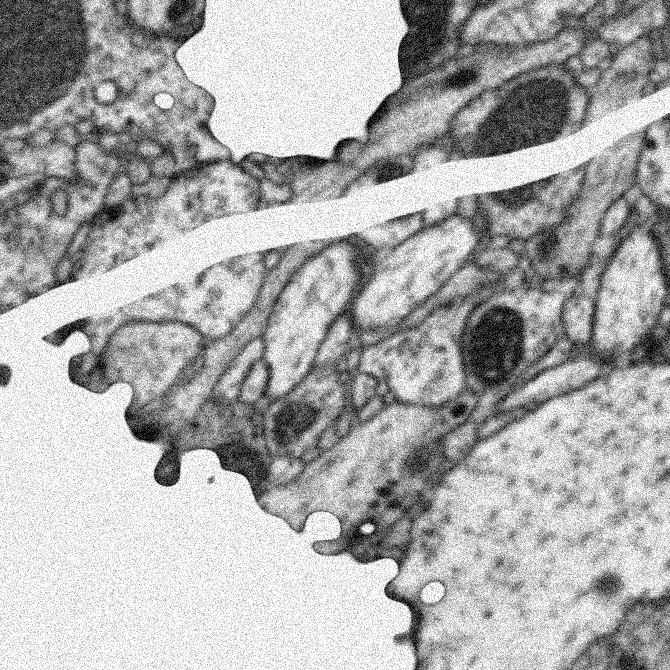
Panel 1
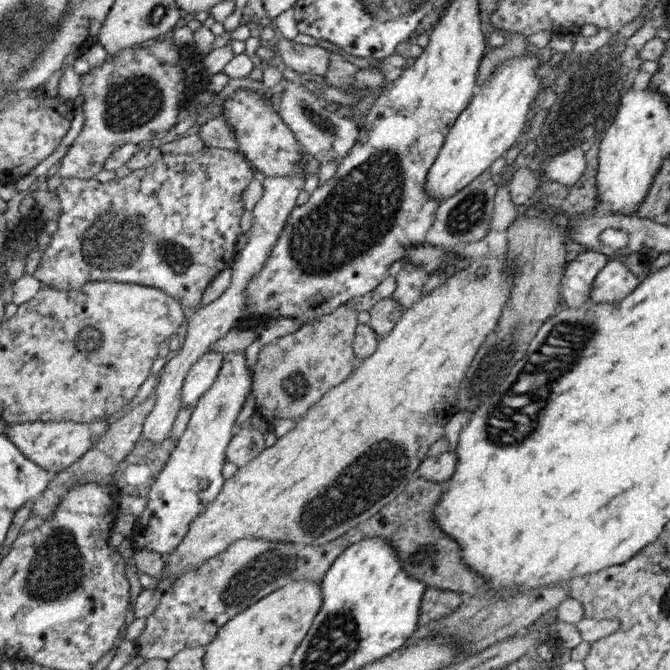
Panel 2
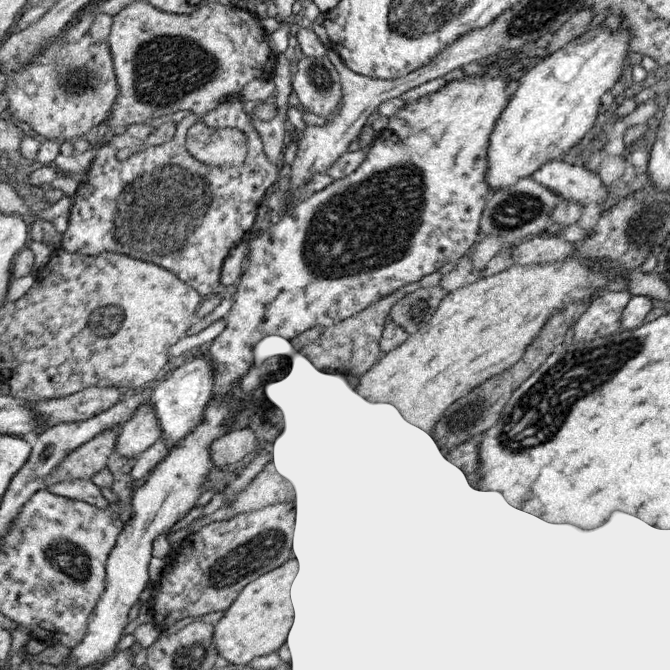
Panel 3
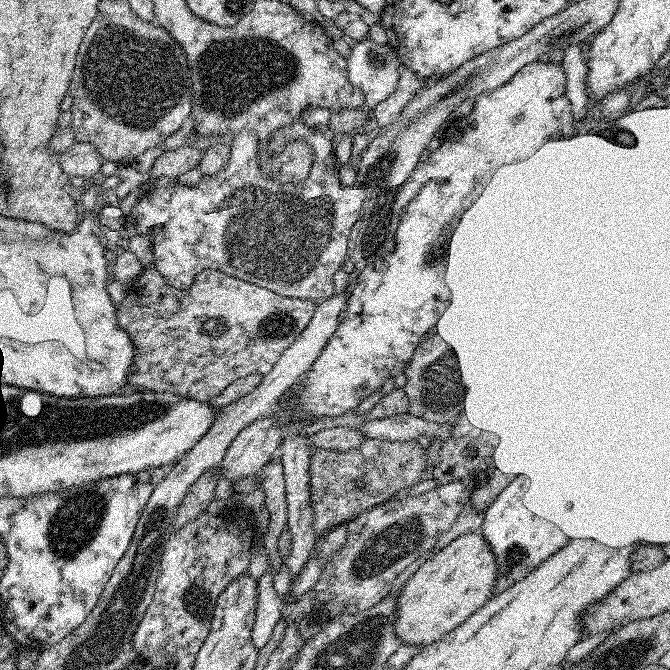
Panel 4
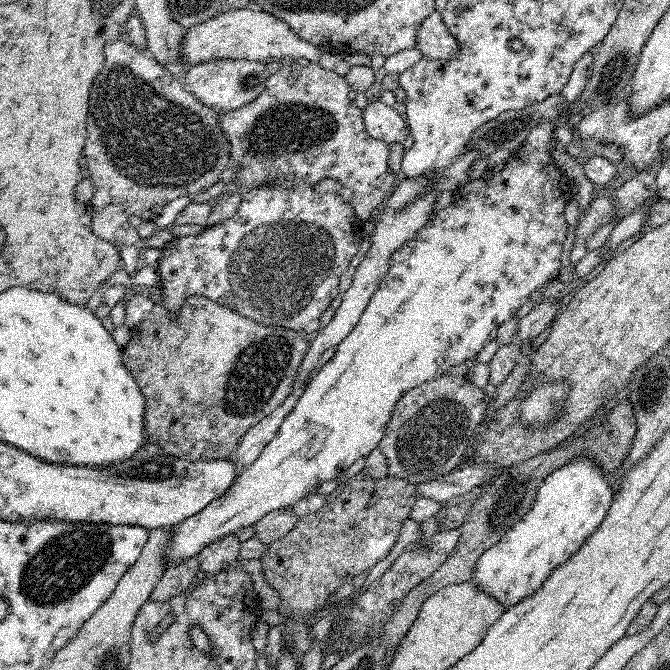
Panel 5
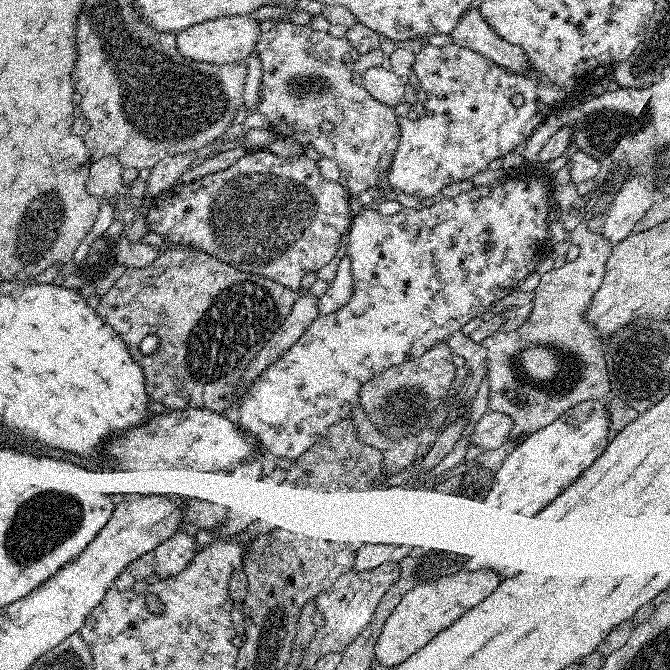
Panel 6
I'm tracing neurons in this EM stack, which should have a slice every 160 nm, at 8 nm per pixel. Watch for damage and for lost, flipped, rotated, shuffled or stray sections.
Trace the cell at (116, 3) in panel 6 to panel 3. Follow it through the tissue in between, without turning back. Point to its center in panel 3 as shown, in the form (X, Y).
(67, 88)

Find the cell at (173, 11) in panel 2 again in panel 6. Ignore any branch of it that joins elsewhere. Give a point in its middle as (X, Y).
(224, 41)

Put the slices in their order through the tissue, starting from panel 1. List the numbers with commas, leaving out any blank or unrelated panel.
1, 2, 3, 4, 5, 6

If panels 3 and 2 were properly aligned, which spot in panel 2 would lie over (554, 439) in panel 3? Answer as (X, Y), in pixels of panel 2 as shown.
(560, 417)

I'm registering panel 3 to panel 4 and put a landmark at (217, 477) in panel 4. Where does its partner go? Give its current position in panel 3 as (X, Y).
(87, 476)

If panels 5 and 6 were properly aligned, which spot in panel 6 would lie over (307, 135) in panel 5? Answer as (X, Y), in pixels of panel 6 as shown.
(310, 98)

